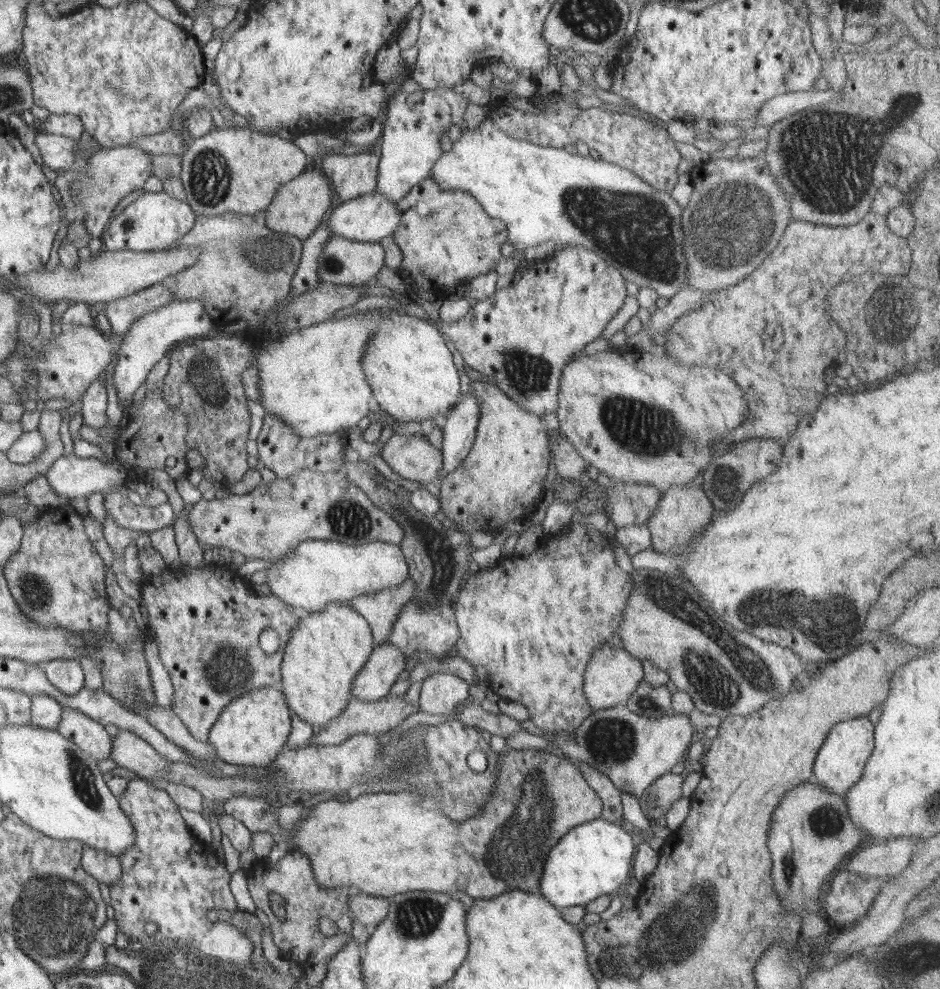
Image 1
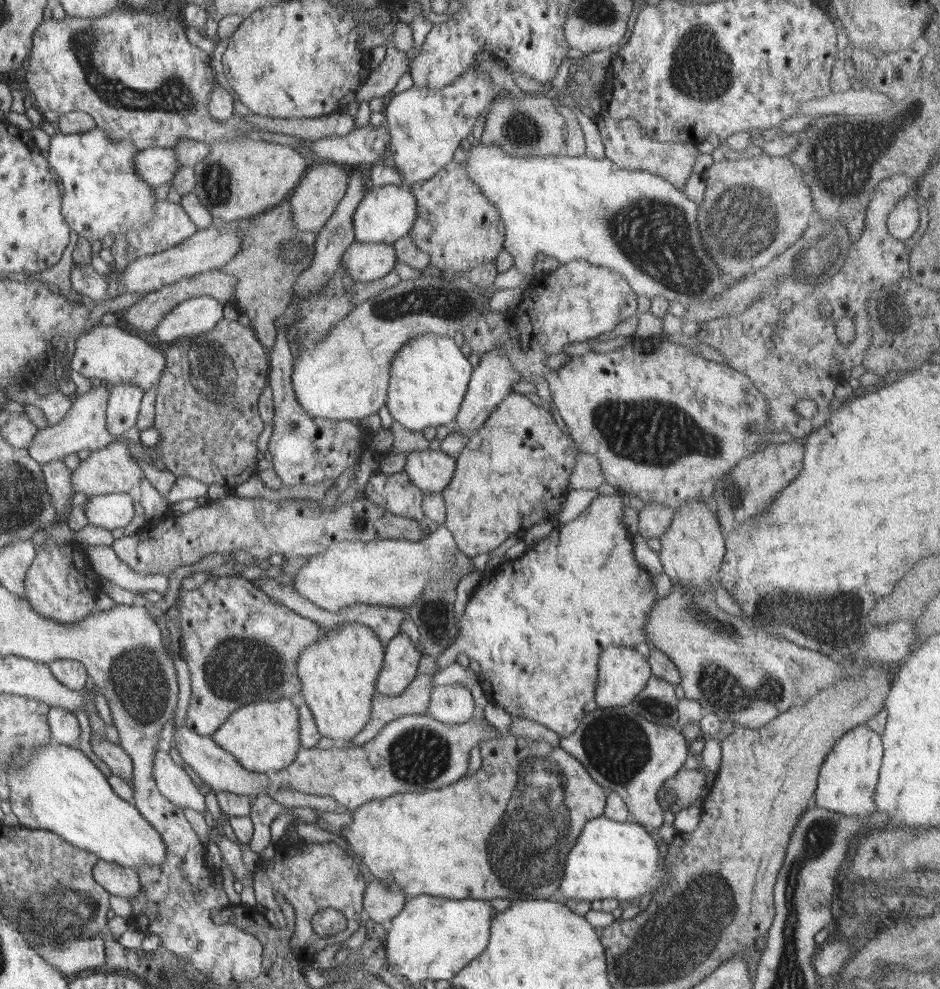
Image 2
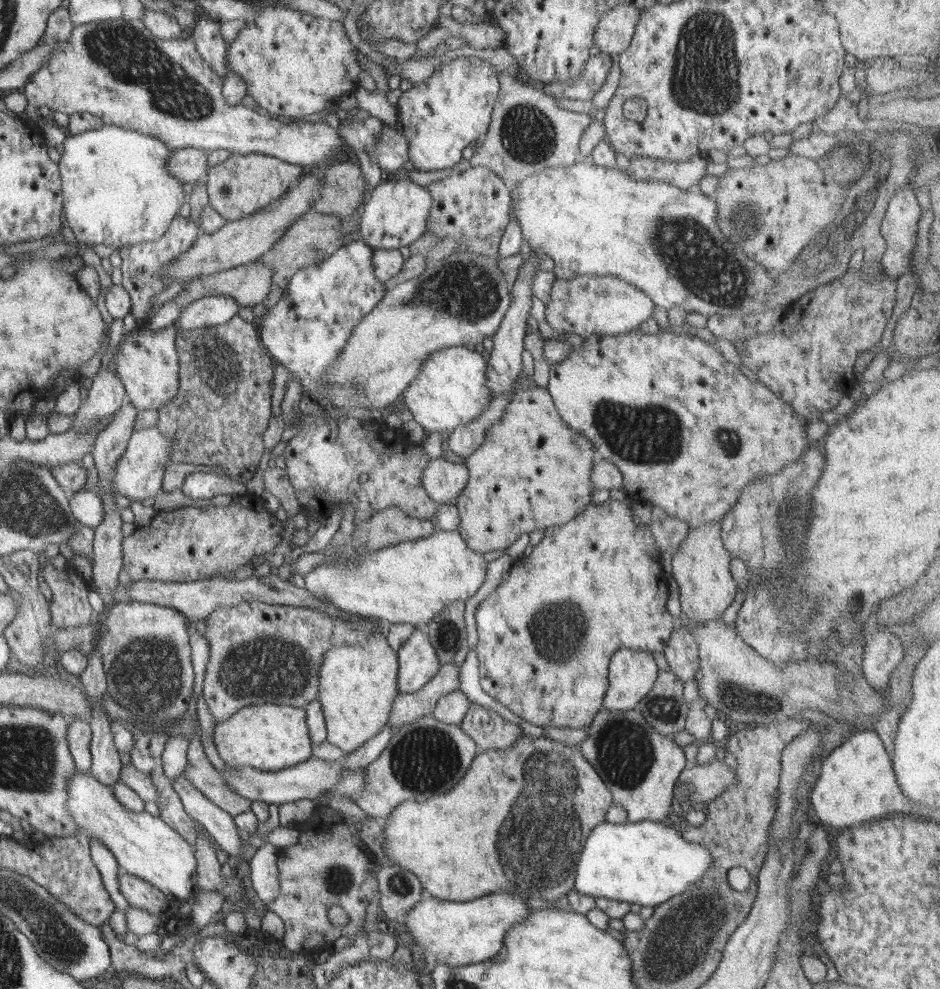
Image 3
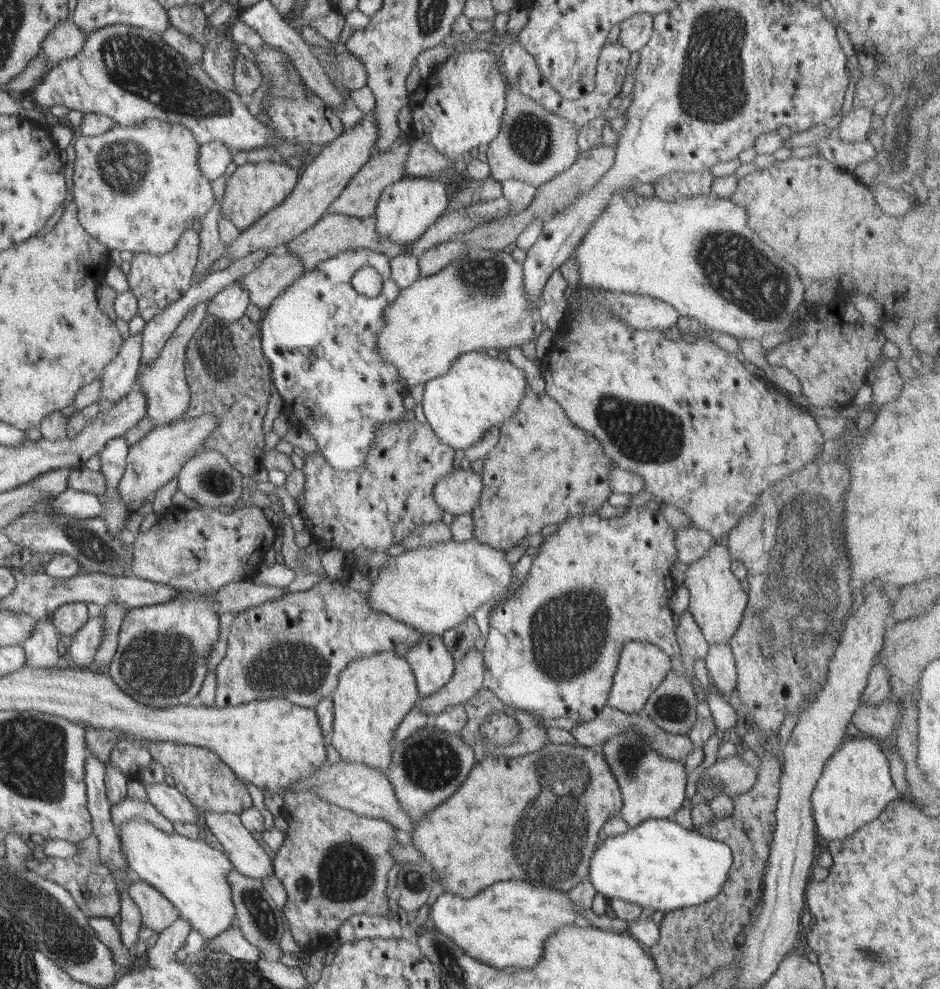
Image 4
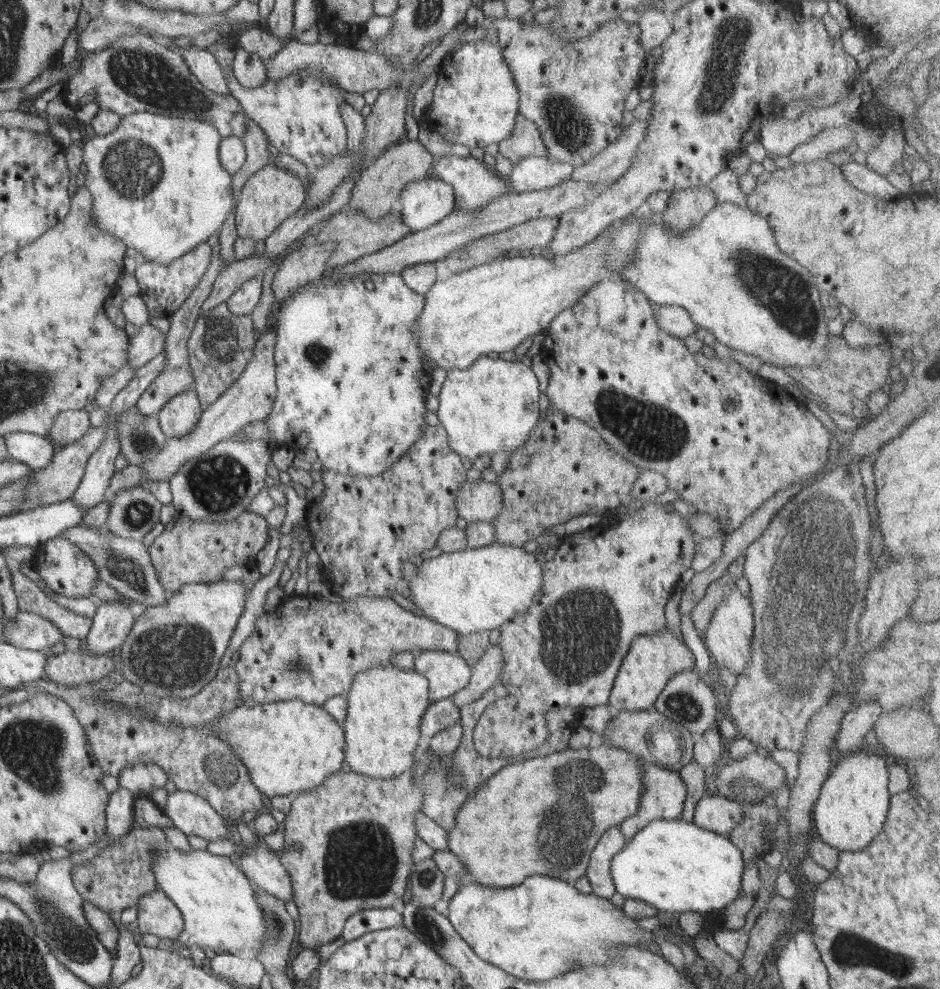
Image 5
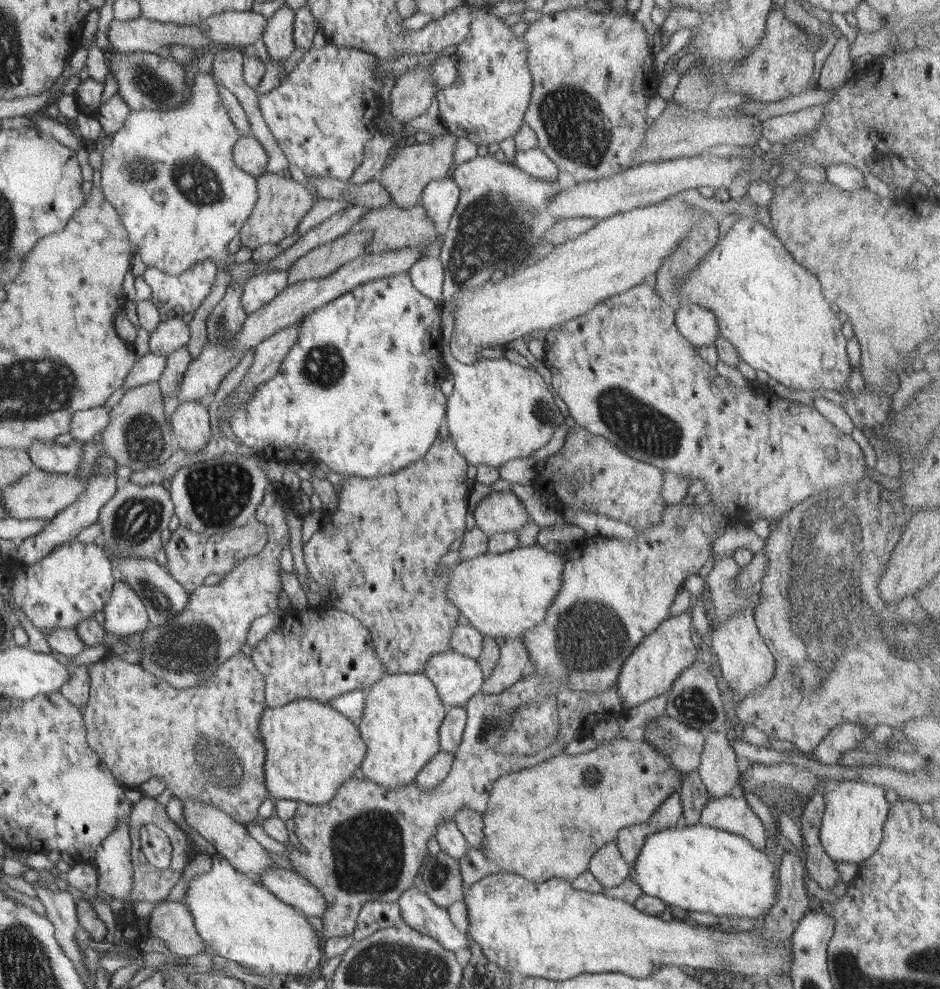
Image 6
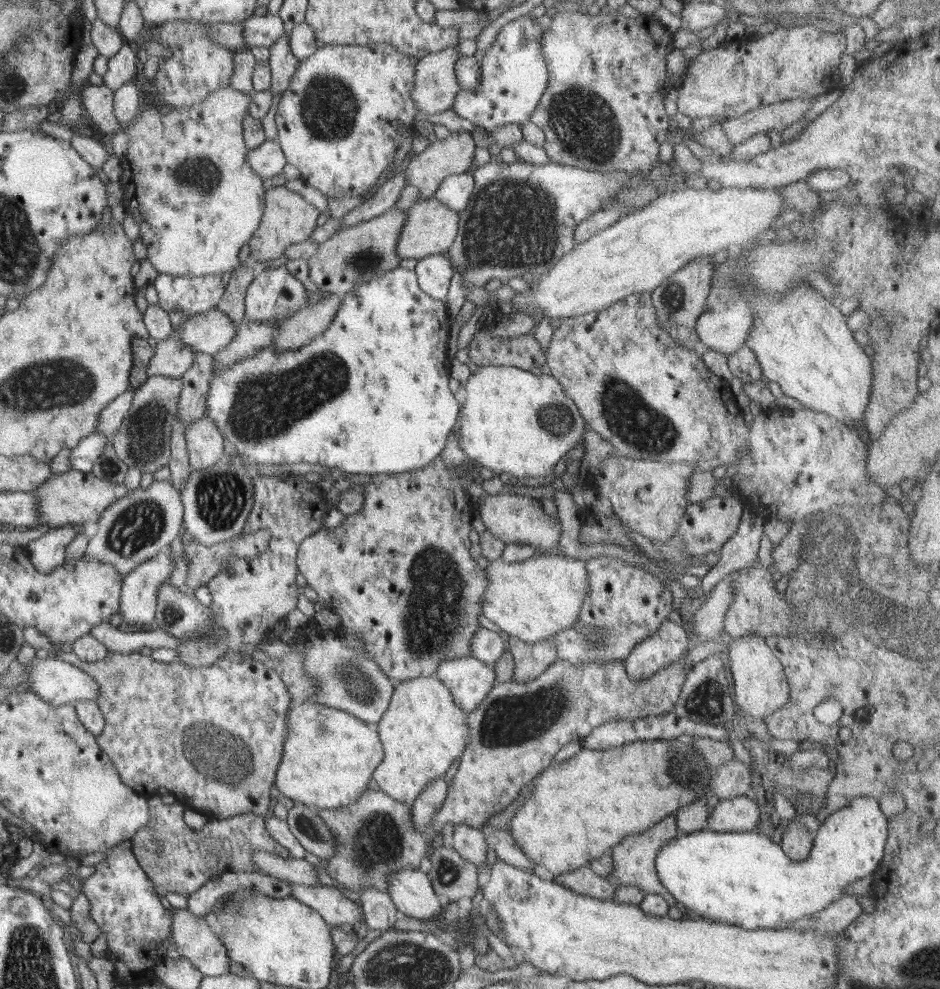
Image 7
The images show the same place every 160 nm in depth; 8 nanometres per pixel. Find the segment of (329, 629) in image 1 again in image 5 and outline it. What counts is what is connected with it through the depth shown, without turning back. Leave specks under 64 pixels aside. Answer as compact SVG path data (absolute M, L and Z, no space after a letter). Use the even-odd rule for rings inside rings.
M391 664L379 665L357 674L345 696L348 710L342 726L345 734L345 760L351 770L371 778L392 779L412 768L415 764L414 751L421 736L422 717L432 702L429 697L429 680L414 668L404 670Z

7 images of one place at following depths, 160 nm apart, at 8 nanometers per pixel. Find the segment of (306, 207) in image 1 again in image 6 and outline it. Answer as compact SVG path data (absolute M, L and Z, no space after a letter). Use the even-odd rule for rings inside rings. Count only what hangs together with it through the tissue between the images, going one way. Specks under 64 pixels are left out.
M447 132L442 138L432 142L420 142L410 146L397 146L389 159L392 163L376 176L379 183L386 187L392 195L392 205L411 207L421 200L423 188L430 182L442 179L451 174L456 165L454 158L454 144L459 136Z

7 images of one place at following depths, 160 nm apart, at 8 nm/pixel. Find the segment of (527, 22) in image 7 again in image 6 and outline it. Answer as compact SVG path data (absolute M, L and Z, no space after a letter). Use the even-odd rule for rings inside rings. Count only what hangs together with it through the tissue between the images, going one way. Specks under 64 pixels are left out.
M468 5L472 18L470 32L457 45L454 54L458 63L457 81L440 89L436 98L440 106L440 116L448 132L467 137L477 146L489 145L491 142L502 142L506 138L514 137L524 123L524 117L530 103L533 91L533 78L528 64L527 44L524 34L516 36L512 33L512 25L506 24L504 19L495 15L486 15L486 8L476 8Z

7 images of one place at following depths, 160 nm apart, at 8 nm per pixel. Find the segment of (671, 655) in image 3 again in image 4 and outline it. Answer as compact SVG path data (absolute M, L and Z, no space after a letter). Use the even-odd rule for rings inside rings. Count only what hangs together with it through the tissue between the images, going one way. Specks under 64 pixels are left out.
M686 610L680 616L679 622L680 625L676 628L675 633L681 646L679 654L684 663L690 664L694 659L705 659L708 656L709 644L704 638L694 615Z

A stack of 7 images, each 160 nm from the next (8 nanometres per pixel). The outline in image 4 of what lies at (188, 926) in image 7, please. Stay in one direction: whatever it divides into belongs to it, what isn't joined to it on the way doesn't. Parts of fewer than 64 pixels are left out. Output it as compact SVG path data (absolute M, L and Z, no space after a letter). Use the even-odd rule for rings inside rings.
M134 878L128 887L128 894L138 905L144 927L160 933L178 919L179 913L173 902L147 882Z

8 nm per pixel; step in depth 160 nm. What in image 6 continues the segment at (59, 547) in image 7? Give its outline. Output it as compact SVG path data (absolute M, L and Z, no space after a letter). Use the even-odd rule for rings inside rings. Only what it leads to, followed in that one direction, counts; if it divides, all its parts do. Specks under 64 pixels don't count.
M113 472L113 474L92 473L87 479L87 488L79 496L79 500L63 510L62 513L58 513L57 517L53 518L49 523L46 523L45 527L36 536L25 538L19 542L17 553L19 560L27 562L28 565L41 564L46 556L51 552L55 552L57 546L76 538L84 528L96 523L100 509L114 496L116 491L116 472Z

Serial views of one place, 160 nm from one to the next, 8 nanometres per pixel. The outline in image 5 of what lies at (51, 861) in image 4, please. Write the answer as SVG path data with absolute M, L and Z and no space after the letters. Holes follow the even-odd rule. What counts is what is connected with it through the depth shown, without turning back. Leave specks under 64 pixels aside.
M134 826L118 844L111 846L104 843L98 847L102 850L98 856L83 864L76 864L71 870L74 886L84 900L92 902L106 913L120 914L126 908L137 905L145 894L160 888L150 854L152 851L168 851L172 848L160 827L145 829Z

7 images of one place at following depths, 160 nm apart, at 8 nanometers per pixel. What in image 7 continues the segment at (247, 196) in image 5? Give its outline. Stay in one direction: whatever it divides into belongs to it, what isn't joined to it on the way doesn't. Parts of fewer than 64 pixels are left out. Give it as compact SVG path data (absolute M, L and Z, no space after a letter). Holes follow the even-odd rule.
M284 186L272 187L265 191L265 207L261 223L248 242L252 259L264 261L280 258L290 245L308 241L310 234L317 227L316 219L319 214L318 209L299 193L290 191Z

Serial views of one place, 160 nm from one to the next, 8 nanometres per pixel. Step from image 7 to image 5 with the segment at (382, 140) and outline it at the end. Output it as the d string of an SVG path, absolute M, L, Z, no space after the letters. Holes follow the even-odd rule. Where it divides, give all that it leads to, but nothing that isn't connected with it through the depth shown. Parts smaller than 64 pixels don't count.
M232 64L222 70L230 96L239 102L246 116L263 128L273 146L281 152L294 156L296 160L305 164L311 173L316 168L324 166L331 158L347 150L348 129L340 108L340 103L346 102L346 98L342 96L344 88L337 83L336 79L333 79L330 73L321 72L316 68L301 68L286 78L268 79L261 87L248 88L237 81L232 73Z

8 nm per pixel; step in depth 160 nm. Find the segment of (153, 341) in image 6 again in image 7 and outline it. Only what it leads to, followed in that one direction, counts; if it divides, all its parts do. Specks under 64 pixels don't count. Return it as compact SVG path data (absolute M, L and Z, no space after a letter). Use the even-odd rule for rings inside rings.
M213 308L206 313L188 318L188 321L175 331L180 334L180 340L195 352L212 355L232 343L236 336L236 328L237 325L230 317Z

